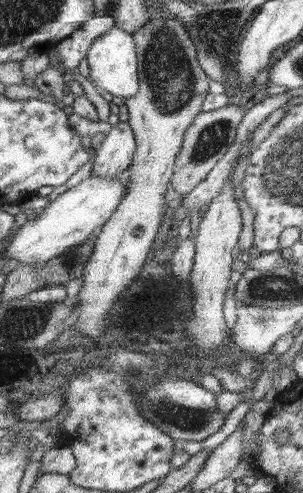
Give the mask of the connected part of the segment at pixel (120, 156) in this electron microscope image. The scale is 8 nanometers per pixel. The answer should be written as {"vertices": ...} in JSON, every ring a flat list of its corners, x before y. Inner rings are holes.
{"vertices":[[119,121,106,134,101,146,96,151,93,161,93,176,124,175,134,163,138,149,134,129,131,124]]}

